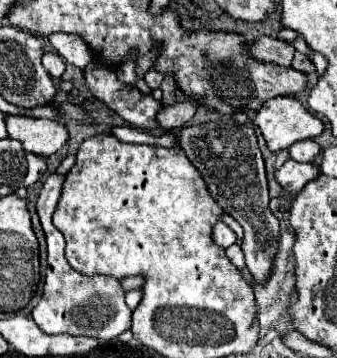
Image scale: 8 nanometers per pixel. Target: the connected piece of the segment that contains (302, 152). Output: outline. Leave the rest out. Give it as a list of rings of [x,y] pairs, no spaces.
[[[300,140],[294,142],[288,152],[296,162],[312,162],[320,154],[320,146],[314,140]]]

